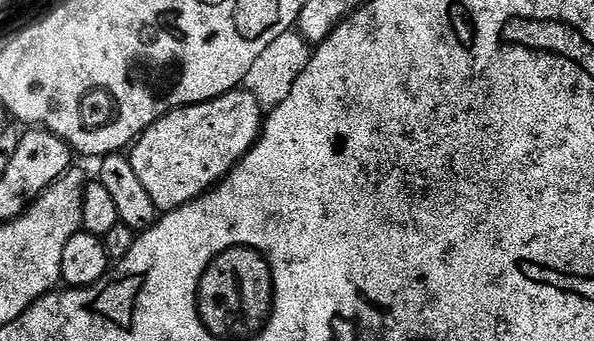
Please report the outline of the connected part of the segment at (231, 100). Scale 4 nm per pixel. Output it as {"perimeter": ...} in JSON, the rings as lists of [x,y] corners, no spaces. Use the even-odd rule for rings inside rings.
{"perimeter":[[[245,90],[226,92],[203,104],[187,104],[164,114],[129,149],[136,170],[155,209],[165,214],[192,202],[223,180],[248,154],[262,133],[264,109]]]}

